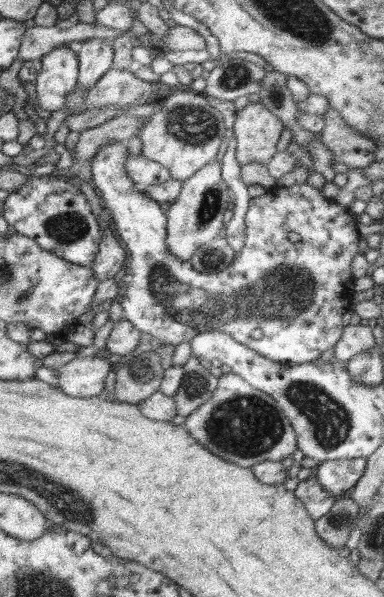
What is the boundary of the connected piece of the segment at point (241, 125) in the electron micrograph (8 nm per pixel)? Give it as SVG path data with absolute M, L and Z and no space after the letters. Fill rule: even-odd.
M250 102L237 111L234 124L238 164L241 167L253 162L269 165L284 130L281 120L264 104Z

